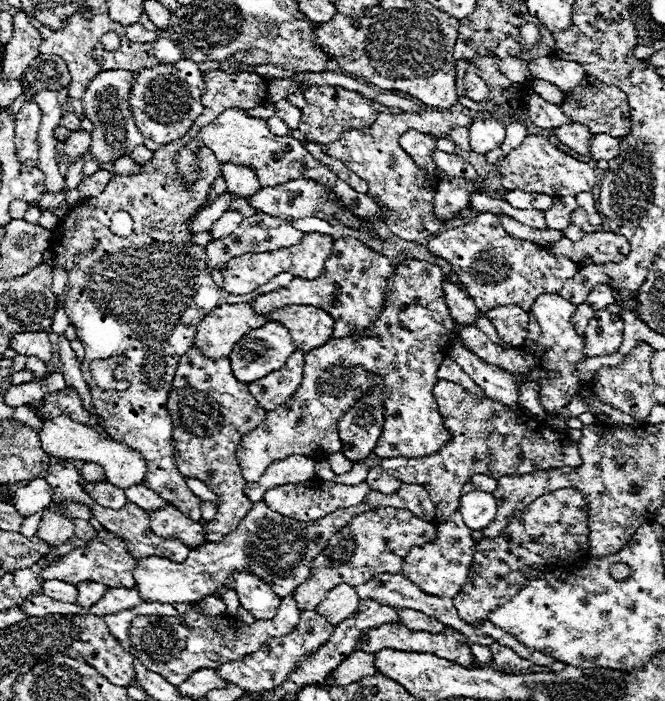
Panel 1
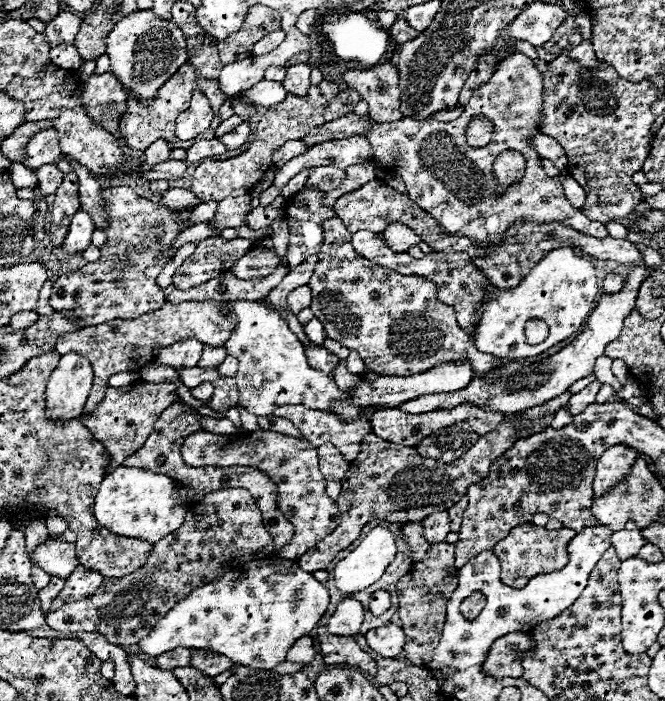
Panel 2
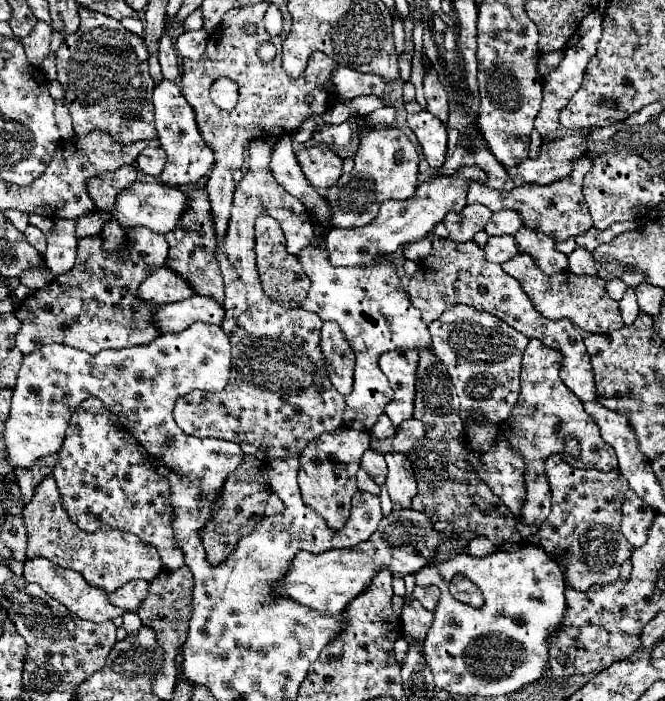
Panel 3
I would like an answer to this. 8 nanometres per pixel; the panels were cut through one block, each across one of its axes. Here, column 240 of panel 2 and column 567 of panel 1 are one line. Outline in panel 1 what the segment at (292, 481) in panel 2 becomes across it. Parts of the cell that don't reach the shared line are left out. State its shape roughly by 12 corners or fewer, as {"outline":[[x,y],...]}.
{"outline":[[438,380],[450,440],[380,466],[422,484],[436,522],[474,474],[582,464],[564,430]]}

